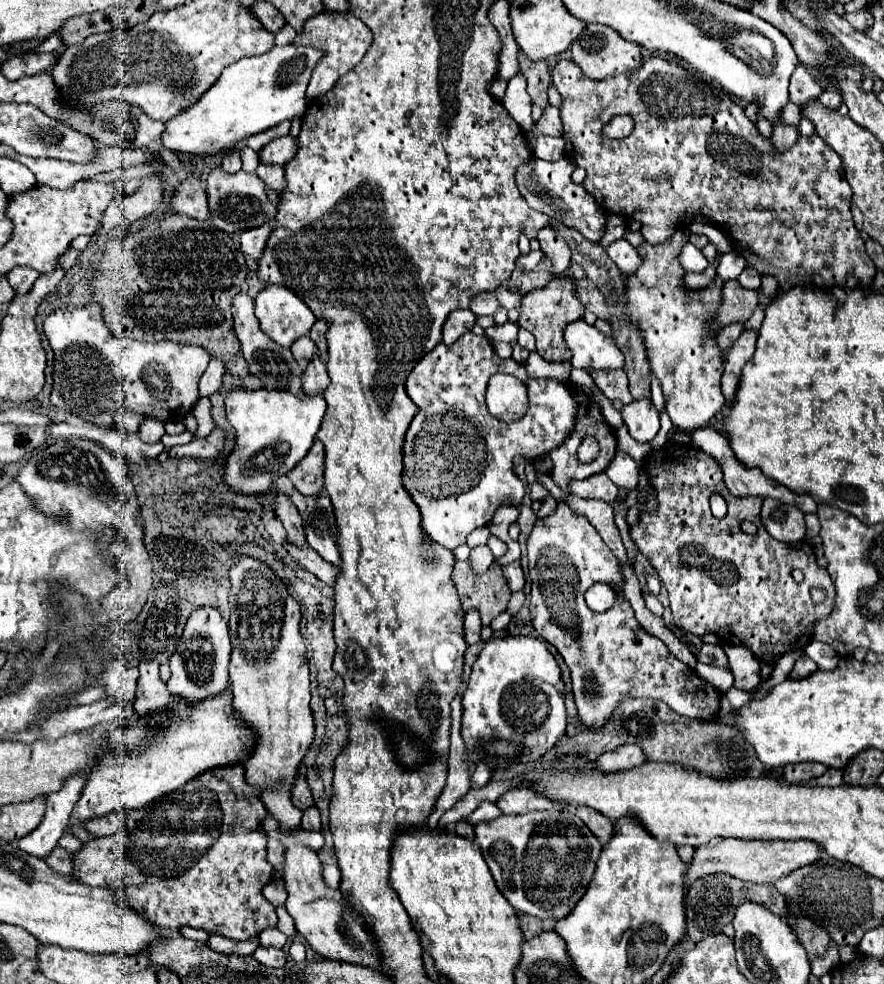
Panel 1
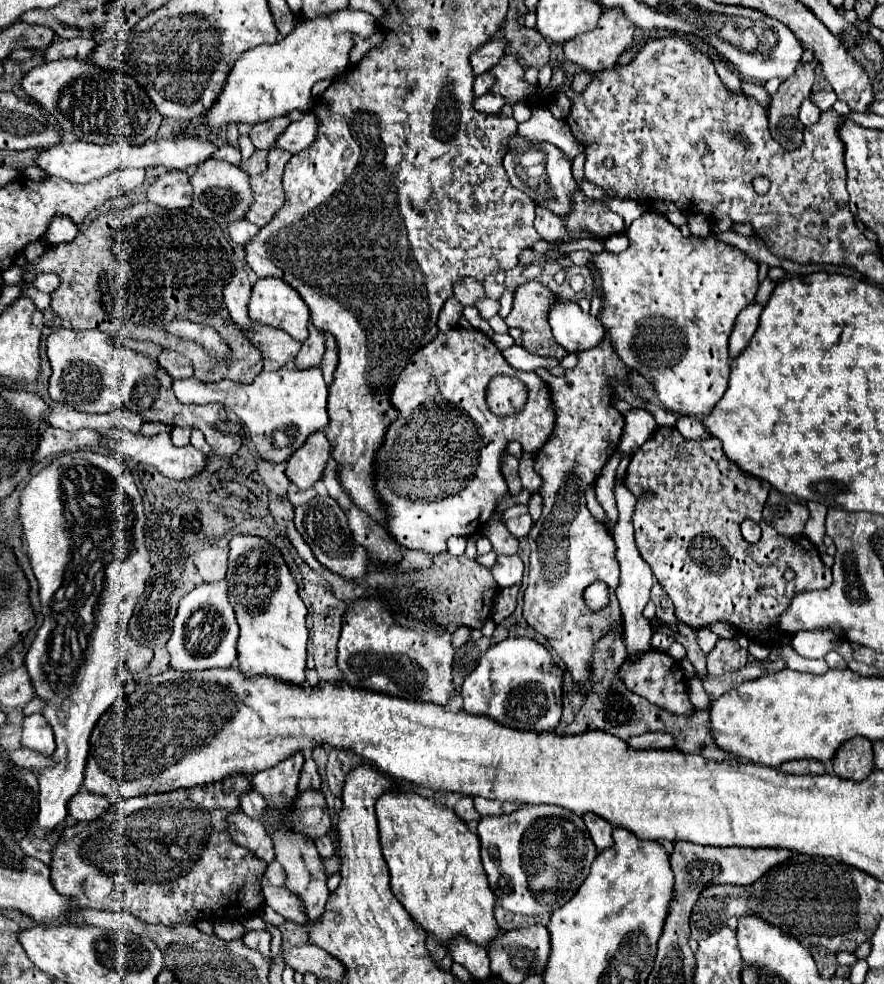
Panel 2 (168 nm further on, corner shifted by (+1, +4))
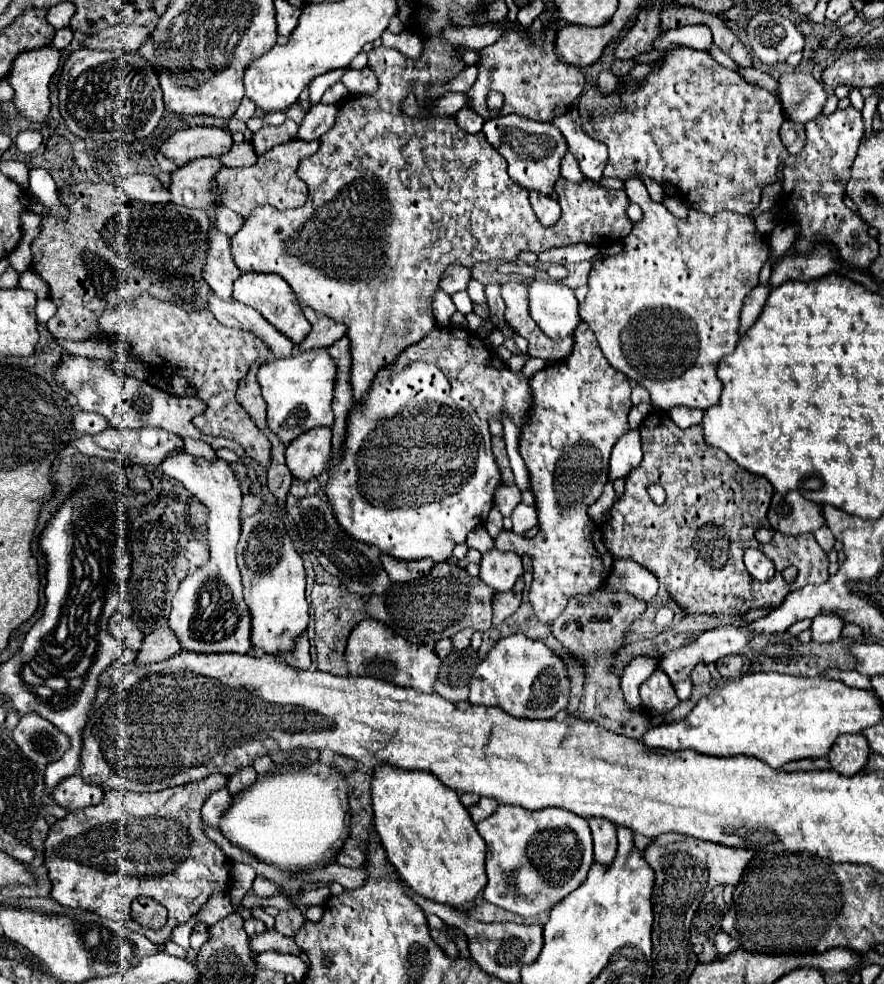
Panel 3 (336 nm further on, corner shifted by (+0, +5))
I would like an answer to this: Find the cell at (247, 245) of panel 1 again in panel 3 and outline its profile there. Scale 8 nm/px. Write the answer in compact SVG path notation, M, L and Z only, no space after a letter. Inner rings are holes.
M221 205L215 209L215 221L217 221L217 229L229 237L233 237L233 233L243 225L243 217L237 215L235 211L231 211L229 207Z

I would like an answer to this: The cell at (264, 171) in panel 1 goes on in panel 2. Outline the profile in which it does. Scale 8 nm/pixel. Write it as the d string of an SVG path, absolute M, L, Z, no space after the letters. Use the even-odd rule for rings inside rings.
M254 150L254 154L248 160L240 160L238 166L250 176L262 174L262 170L266 170L266 152L264 150Z

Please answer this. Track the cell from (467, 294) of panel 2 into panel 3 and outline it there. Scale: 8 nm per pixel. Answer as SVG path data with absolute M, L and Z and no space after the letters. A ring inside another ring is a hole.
M449 265L441 277L441 289L449 295L453 293L459 293L459 291L465 291L467 285L471 281L471 269L463 267L463 265Z

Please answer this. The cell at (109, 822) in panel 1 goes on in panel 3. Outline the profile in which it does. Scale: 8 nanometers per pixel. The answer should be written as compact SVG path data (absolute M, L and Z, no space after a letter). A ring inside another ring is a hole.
M73 775L67 781L59 783L59 787L53 791L53 799L63 809L77 811L103 801L103 789L93 783L85 783L79 775Z

